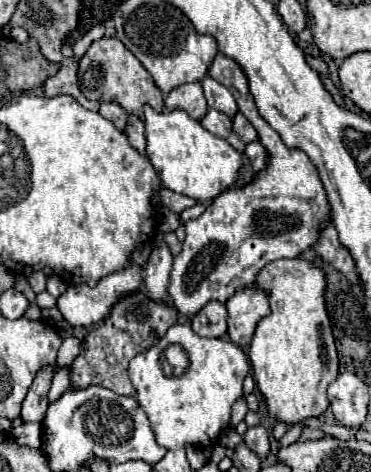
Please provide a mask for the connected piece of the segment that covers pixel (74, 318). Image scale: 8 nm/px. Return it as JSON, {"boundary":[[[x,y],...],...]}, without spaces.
{"boundary":[[[131,265],[127,269],[121,269],[121,271],[115,271],[107,277],[103,277],[95,287],[89,287],[85,283],[81,285],[71,285],[67,287],[67,291],[57,299],[57,309],[61,311],[63,319],[67,323],[71,323],[73,327],[91,327],[99,321],[103,321],[107,315],[109,315],[109,309],[113,305],[113,301],[117,301],[117,297],[125,295],[125,293],[131,293],[133,289],[139,289],[143,283],[141,279],[141,269],[137,265]]]}

